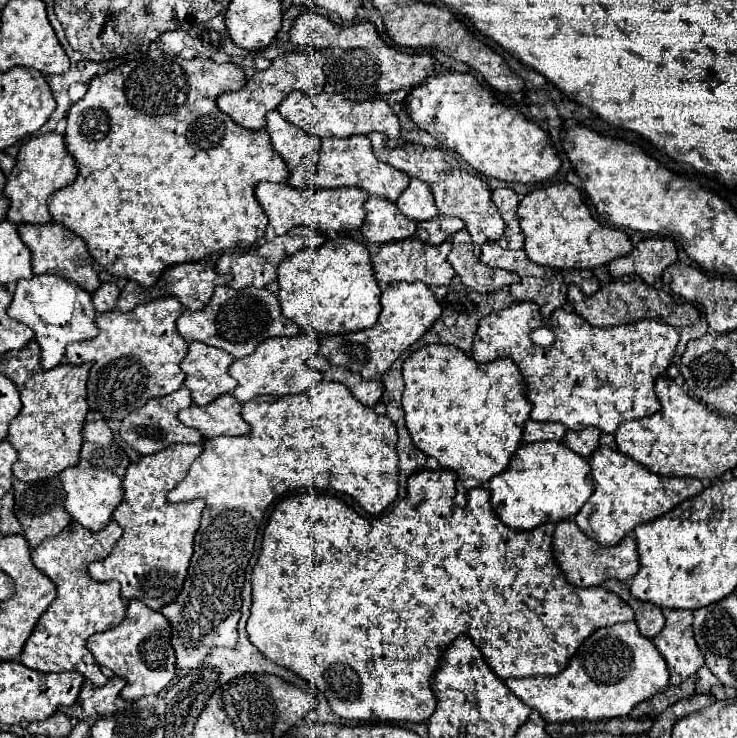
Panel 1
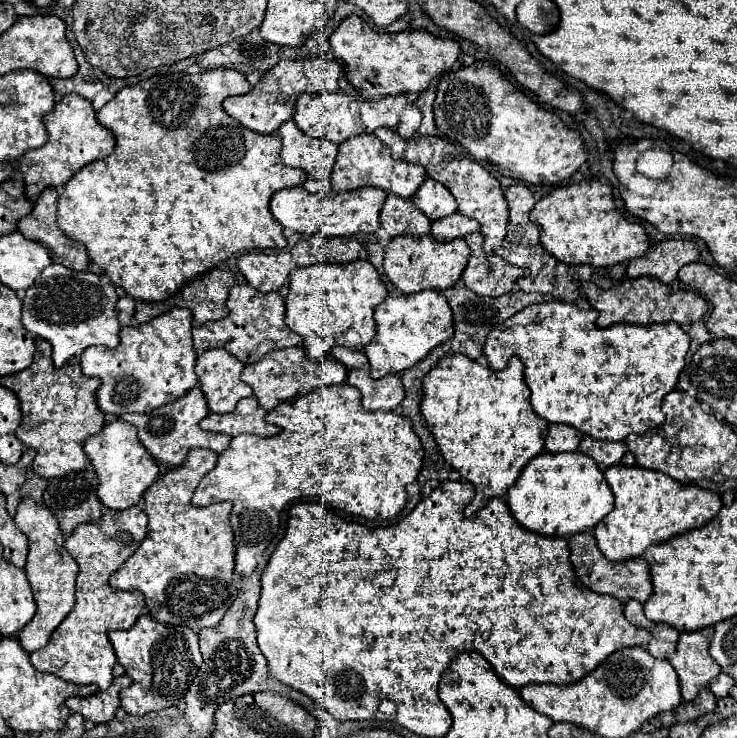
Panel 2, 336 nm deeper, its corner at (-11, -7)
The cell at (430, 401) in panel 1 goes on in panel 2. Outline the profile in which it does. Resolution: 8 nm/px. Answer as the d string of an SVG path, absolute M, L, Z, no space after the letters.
M448 355L442 357L440 363L422 379L424 397L420 403L420 411L428 431L434 435L446 463L450 463L462 475L462 479L470 481L474 489L484 497L506 495L508 487L514 485L524 465L544 449L548 423L532 411L530 389L524 381L522 371L524 365L518 355L510 357L508 367L502 371L482 367L466 355Z

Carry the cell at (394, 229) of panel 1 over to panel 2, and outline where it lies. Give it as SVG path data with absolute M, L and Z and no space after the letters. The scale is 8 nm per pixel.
M392 193L386 197L386 203L382 207L380 225L390 237L430 233L430 219L420 213L410 199Z

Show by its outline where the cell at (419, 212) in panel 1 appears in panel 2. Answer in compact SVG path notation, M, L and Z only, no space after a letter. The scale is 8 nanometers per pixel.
M432 179L424 181L424 185L416 191L412 201L424 215L430 217L430 221L456 213L456 199L452 197L452 193L442 183Z

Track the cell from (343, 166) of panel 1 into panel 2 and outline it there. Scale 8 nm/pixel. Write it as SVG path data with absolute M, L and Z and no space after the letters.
M376 135L352 137L338 145L338 159L332 171L332 191L334 193L344 193L344 191L352 191L352 189L360 189L368 185L368 187L378 187L388 193L400 195L404 199L410 199L424 181L426 181L424 167L406 163L400 159L392 159L390 149Z

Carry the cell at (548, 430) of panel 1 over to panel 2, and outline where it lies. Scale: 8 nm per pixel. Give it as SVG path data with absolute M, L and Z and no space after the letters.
M552 423L548 427L548 435L546 435L546 449L552 453L562 453L562 451L576 451L578 443L584 435L580 431L576 431L570 425L562 425L562 423Z

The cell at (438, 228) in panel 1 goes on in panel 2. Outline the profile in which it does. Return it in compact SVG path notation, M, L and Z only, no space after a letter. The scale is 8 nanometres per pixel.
M454 213L450 217L432 221L430 233L432 233L434 239L446 243L446 241L452 241L452 239L458 239L458 237L466 237L468 233L474 233L474 231L480 231L480 223L476 223L474 219L464 217L460 213Z

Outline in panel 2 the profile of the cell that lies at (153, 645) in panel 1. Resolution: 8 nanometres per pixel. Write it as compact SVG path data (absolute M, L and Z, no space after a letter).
M150 613L140 615L132 629L110 631L108 637L118 663L132 679L132 685L120 691L120 705L130 715L144 715L178 705L202 665L198 635L188 627L156 623Z

